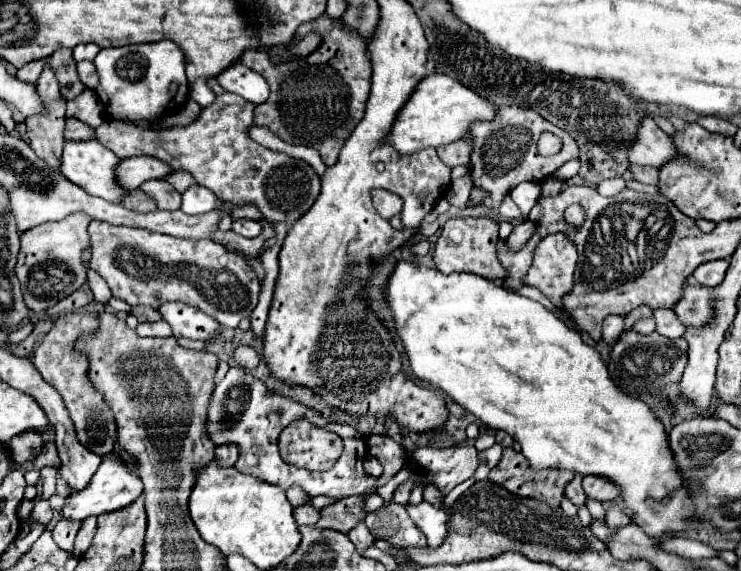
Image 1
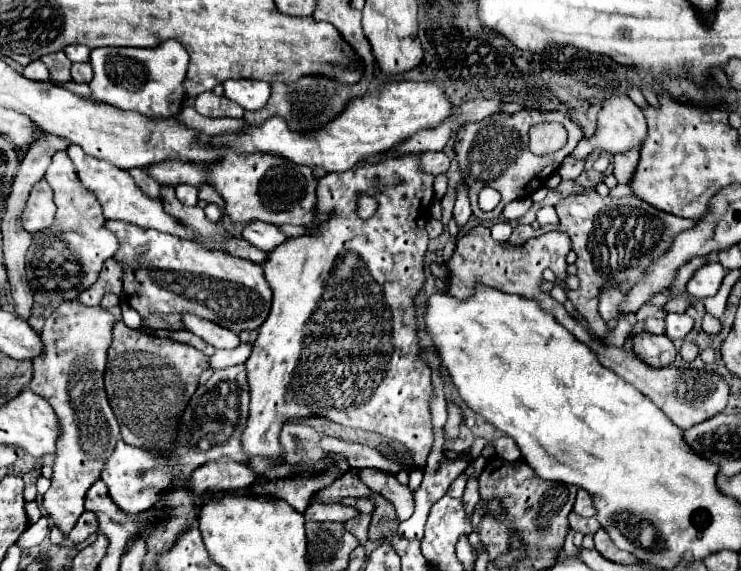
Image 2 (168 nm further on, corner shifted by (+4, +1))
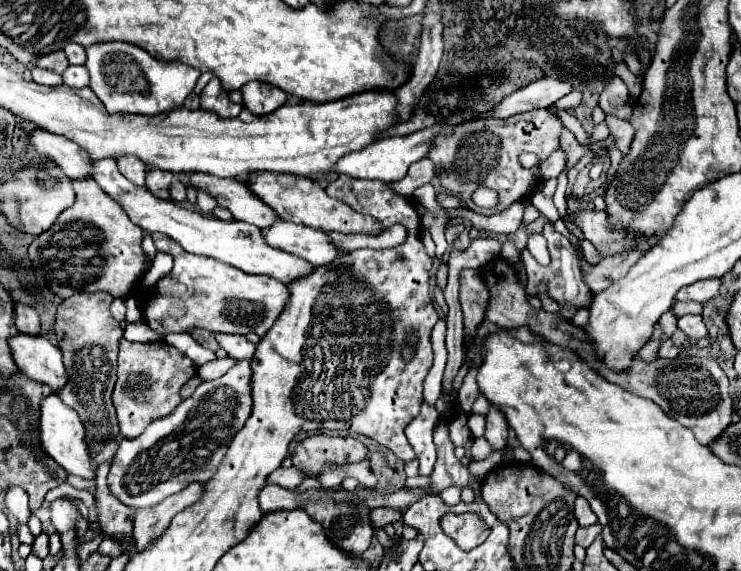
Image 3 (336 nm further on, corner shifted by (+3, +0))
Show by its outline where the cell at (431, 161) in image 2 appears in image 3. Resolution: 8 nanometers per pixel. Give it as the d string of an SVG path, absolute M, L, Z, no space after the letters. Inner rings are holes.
M419 159L419 163L413 163L407 171L407 177L397 181L397 183L391 183L389 187L393 191L397 191L399 195L405 195L405 197L411 197L413 191L425 183L429 183L431 179L435 177L435 165L429 161L429 159Z

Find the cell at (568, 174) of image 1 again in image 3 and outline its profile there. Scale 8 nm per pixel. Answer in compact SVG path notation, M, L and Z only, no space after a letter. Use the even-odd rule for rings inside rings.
M613 77L613 79L605 85L605 89L601 91L599 105L603 107L603 111L605 111L607 115L615 115L615 117L621 117L621 119L629 119L633 107L629 105L627 97L629 97L627 85L625 85L619 77Z

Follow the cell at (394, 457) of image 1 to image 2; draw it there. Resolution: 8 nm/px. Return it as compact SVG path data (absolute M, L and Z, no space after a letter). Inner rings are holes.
M360 514L360 516L344 522L344 528L346 528L350 534L354 534L354 536L358 538L358 542L364 546L366 540L368 540L368 538L366 538L368 524L370 524L370 516L368 516L368 514Z

